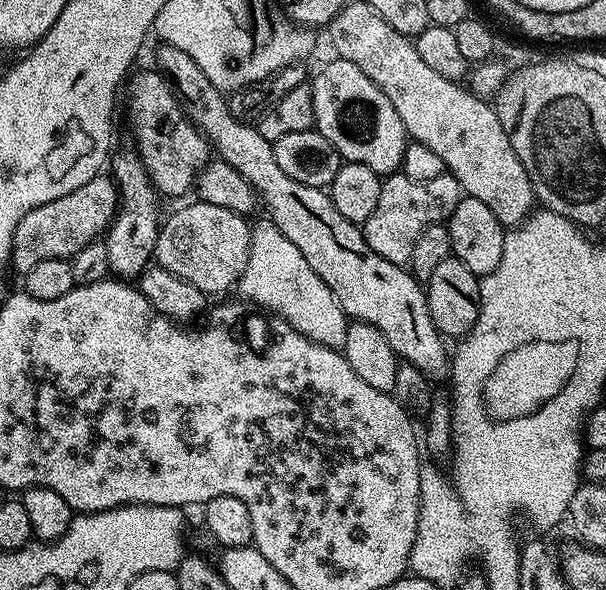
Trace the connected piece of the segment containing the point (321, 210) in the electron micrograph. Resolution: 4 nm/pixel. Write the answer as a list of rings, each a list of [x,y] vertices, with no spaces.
[[[161,44],[159,48],[154,62],[155,68],[172,86],[172,92],[176,94],[177,101],[184,108],[185,115],[207,137],[215,156],[221,161],[230,163],[230,167],[234,167],[234,171],[238,171],[238,175],[242,175],[242,179],[246,179],[246,183],[254,187],[263,208],[264,205],[268,208],[267,216],[274,222],[276,229],[282,231],[282,235],[286,235],[286,239],[290,239],[290,243],[294,243],[298,251],[302,251],[314,275],[318,275],[318,279],[322,279],[322,283],[326,283],[326,287],[330,287],[330,291],[338,299],[344,314],[352,321],[370,323],[378,327],[382,335],[386,335],[386,343],[390,343],[397,358],[418,367],[429,379],[436,379],[443,373],[445,376],[450,365],[450,353],[449,350],[444,350],[445,338],[431,321],[425,286],[417,281],[405,266],[390,263],[390,259],[382,259],[382,255],[370,251],[364,238],[363,228],[350,219],[345,219],[338,212],[338,207],[334,207],[331,196],[324,189],[306,187],[306,183],[298,183],[298,179],[290,179],[290,175],[286,175],[286,171],[278,167],[278,159],[274,159],[272,142],[260,134],[255,124],[240,120],[230,113],[225,94],[218,87],[214,87],[210,79],[206,79],[202,67],[198,67],[198,63],[194,63],[194,59],[186,55],[186,51],[178,51],[178,47],[165,44]]]

